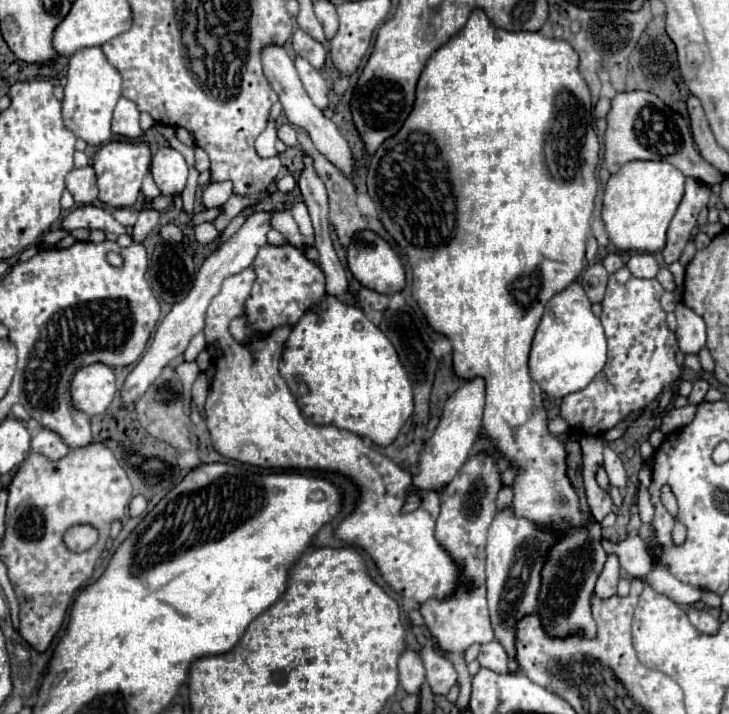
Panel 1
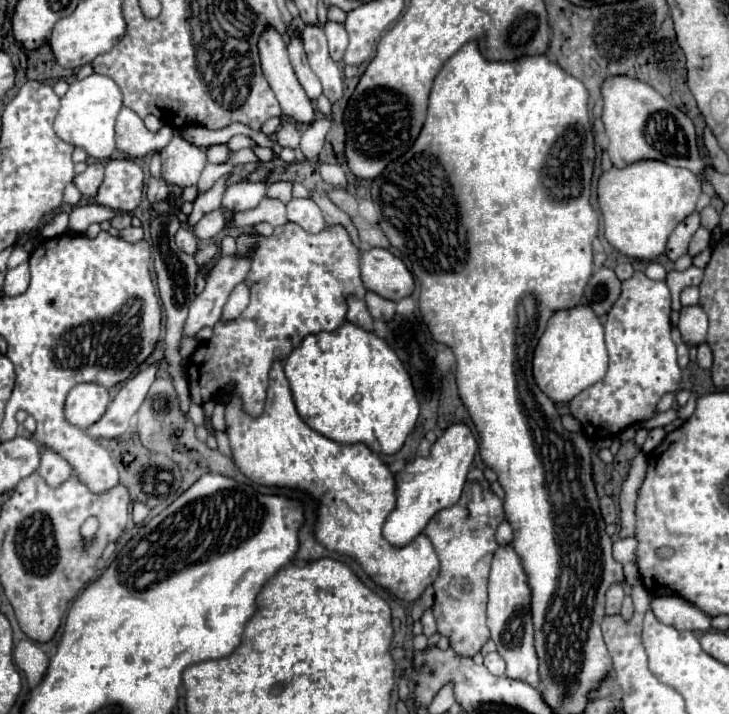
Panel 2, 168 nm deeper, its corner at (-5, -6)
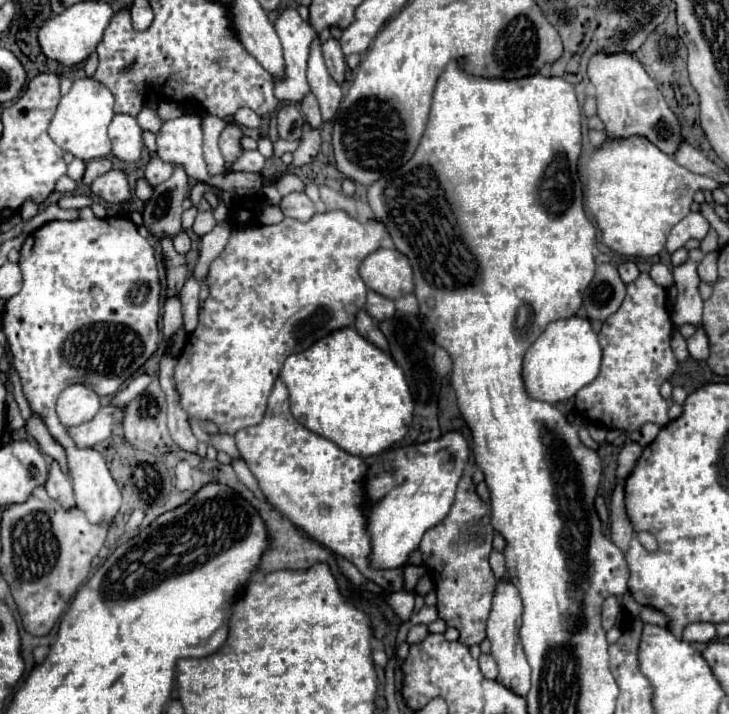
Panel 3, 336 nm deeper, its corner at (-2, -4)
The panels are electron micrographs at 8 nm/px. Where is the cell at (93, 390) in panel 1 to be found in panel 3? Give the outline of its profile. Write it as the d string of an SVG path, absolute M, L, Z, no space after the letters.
M69 385L57 399L57 415L65 427L91 421L101 409L101 399L85 385Z

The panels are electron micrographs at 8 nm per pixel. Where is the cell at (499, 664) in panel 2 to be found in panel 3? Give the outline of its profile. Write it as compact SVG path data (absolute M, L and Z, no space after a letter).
M481 655L479 657L479 665L481 665L481 673L487 677L487 679L495 679L497 677L497 663L491 655Z

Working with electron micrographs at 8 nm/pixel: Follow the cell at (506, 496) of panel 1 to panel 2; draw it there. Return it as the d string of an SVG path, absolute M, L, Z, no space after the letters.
M504 519L502 523L500 523L500 527L498 527L498 531L496 531L496 541L500 543L500 545L506 545L506 543L510 543L512 541L512 527L510 527L510 523Z

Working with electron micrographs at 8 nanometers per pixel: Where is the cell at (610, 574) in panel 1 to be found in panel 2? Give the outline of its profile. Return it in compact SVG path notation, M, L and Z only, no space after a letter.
M612 583L612 585L610 585L610 589L606 591L606 613L608 613L608 615L620 613L622 599L624 599L622 583Z

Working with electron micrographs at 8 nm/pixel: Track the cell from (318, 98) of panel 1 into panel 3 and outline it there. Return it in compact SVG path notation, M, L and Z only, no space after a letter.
M285 7L279 11L273 25L281 39L285 57L285 77L275 79L275 97L279 101L301 101L309 93L305 71L309 47L317 33L299 17L295 7Z

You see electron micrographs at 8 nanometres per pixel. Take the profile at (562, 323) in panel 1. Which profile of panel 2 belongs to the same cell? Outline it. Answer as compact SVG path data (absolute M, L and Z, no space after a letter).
M586 305L556 311L534 351L536 385L556 403L568 403L578 393L598 383L608 371L608 353L604 345L604 329Z

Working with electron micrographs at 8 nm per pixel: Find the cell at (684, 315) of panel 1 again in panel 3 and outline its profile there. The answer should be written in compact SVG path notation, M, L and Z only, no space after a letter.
M691 249L689 259L683 265L677 265L673 269L673 279L679 289L677 301L675 301L675 313L673 313L673 323L677 327L691 323L695 327L701 325L701 313L703 313L703 299L699 295L699 275L697 275L697 265L703 259L701 249Z

